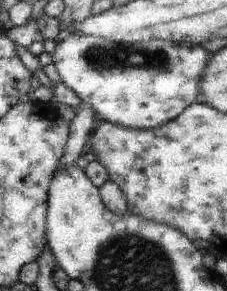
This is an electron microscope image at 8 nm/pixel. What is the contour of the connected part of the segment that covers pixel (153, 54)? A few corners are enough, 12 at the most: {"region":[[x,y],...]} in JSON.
{"region":[[71,32],[57,82],[96,123],[151,130],[199,103],[193,44]]}

